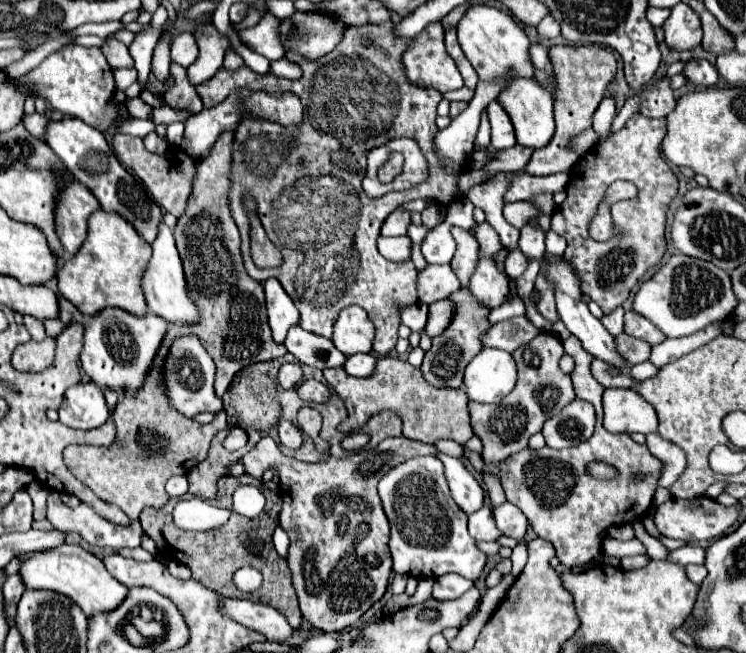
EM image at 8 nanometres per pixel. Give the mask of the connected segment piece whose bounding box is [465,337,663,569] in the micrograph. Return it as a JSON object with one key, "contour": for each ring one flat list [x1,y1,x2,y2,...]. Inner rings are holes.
{"contour":[[569,337,563,341,565,353,569,353,575,359,575,369,571,373,575,395,583,401,589,401,597,411,597,423,595,433,589,441,571,447,555,451,551,447,543,447,539,451,523,449,521,453,513,455,511,459,503,461,501,465,485,465,481,461,481,455,471,453,465,449,465,459,473,463,473,467,483,473,485,469,497,473,503,481,503,489,507,499,517,505,537,537,553,543,557,549,557,559,567,567,585,565,597,553,601,553,601,535,607,531,607,527,613,525,625,525,633,523,635,519,641,519,645,511,649,509,653,501,653,493,657,489,657,481,663,473,663,461,653,457,647,449,647,445,639,445,631,441,625,433,609,433,603,427,603,405,601,395,603,387,595,381,591,375,591,361,593,355,589,355,577,337],[593,461,603,461,617,469,617,477,613,479,597,479,587,473,587,465]]}

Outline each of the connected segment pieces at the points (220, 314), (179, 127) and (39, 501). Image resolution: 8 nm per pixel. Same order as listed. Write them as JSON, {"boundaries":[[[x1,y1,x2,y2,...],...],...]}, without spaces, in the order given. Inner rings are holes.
{"boundaries":[[[231,131,221,133,209,155,199,163,193,183,193,197,189,199,187,213,185,217,179,219,173,231,177,249,183,259,189,295,193,297,193,301,197,301,201,313,201,325,191,325,191,327,169,325,167,337,163,341,165,349,169,349,177,337,185,335,199,337,201,345,205,345,205,351,213,357,216,365,214,388,219,398,222,398,227,391,235,373,241,371,243,367,251,363,271,361,287,353,287,349,283,345,277,345,271,337,271,329,267,325,263,285,253,281,245,273,241,261,239,233,227,209,231,145,233,145,233,133]],[[171,123,167,127,167,141,171,145,181,145,181,137,183,137,183,123]],[[31,481,31,483,27,485,27,491,29,491,29,495,31,495,31,499,33,499,33,507,35,507,33,519,45,519,47,495,49,495,49,491,43,489,43,485,39,485,39,481]]]}

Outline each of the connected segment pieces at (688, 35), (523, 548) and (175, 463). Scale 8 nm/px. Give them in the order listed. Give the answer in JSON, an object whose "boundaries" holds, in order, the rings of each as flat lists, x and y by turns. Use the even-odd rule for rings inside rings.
{"boundaries":[[[683,1,671,9,671,15,665,21,663,29,665,29,665,43,669,47,693,49,695,45,701,43,699,15]],[[517,543,517,547,513,549,513,555,511,555,511,561,513,561,513,571,511,573,517,577,527,563,527,545,525,543]],[[145,385,137,393,123,393,123,401,113,411,113,421,117,425,117,441,111,449,69,445,69,449,65,449,65,463,81,483,101,499,119,505,129,519,139,519,139,513,145,507,165,505,167,479,185,475,191,467,203,461,211,439,217,431,227,427,225,415,215,415,215,421,209,425,185,417,171,405,161,385],[163,423,177,423,177,431,169,431],[139,443,143,443,143,447],[159,447,163,447,163,451,159,451]]]}

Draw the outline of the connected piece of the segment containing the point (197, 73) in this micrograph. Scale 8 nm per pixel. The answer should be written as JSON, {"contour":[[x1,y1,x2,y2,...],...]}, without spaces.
{"contour":[[201,23,195,27,193,37,199,47,199,55,195,63,187,68,187,77,193,85,199,85,213,77,223,67,223,57,229,49,233,49,231,41,221,35,213,23]]}

